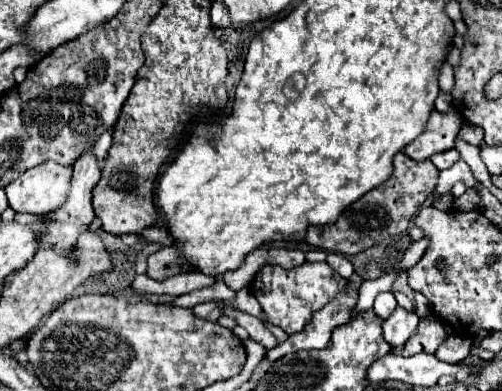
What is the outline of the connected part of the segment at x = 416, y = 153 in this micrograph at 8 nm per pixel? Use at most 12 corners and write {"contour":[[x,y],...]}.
{"contour":[[455,108],[431,110],[425,130],[403,152],[417,162],[455,146]]}

